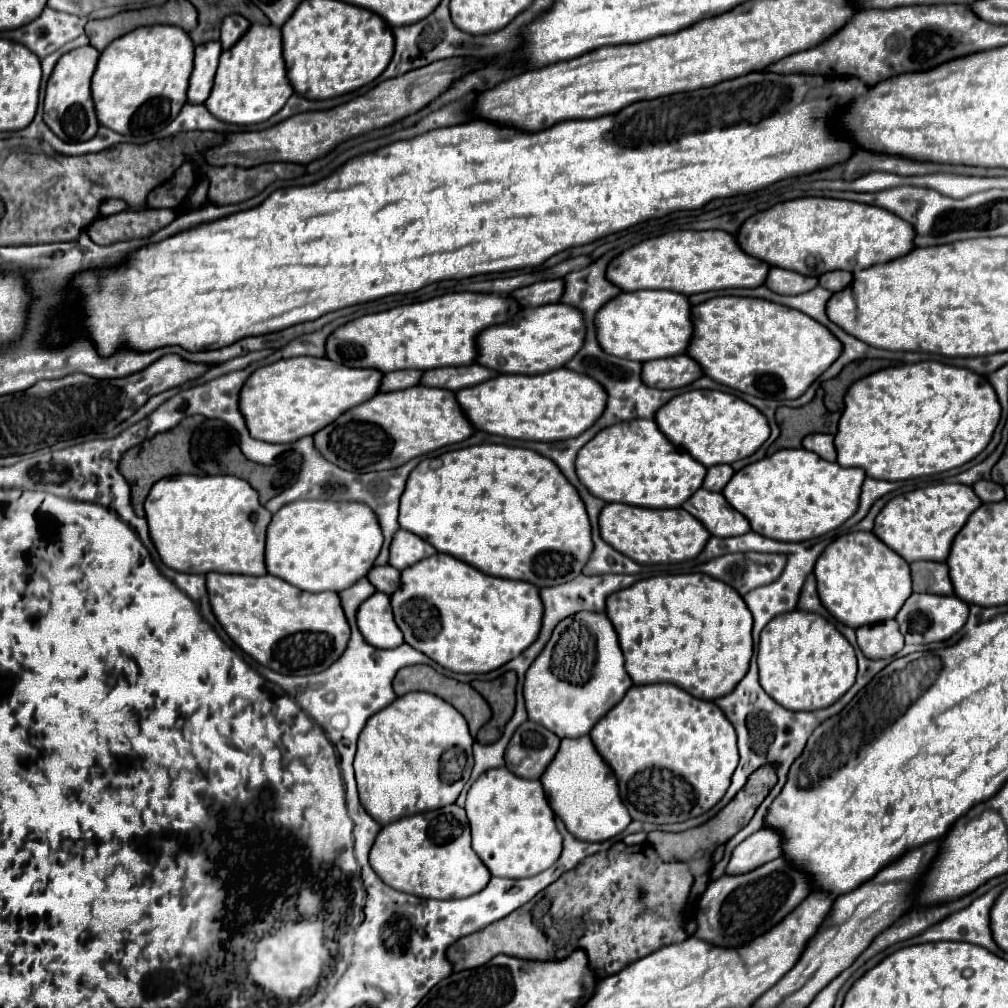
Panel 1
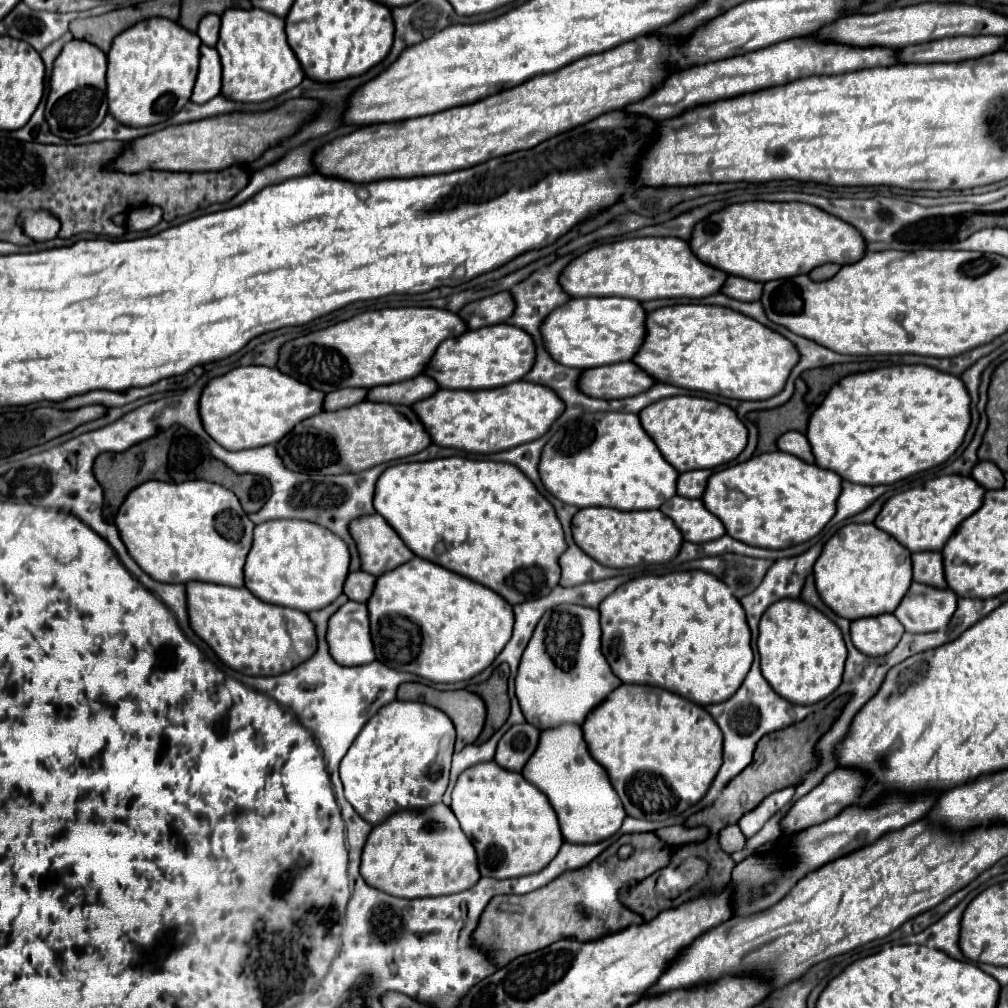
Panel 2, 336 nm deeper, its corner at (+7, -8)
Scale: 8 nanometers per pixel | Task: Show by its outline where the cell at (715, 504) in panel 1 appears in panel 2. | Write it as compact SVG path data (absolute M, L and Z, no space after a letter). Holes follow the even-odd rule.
M674 495L660 507L660 511L676 523L686 541L708 543L708 539L720 539L720 535L726 533L720 519L716 519L700 499Z

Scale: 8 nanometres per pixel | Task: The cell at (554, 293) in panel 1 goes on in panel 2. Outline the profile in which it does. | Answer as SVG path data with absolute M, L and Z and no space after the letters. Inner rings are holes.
M508 291L478 299L468 303L466 307L460 309L460 317L466 321L468 329L480 329L486 325L498 325L512 315L516 309L516 303L512 303L512 295Z

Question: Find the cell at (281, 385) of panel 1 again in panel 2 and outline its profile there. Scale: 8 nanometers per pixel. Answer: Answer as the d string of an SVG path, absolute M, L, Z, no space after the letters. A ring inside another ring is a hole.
M236 367L212 379L200 397L200 417L208 435L228 451L278 443L296 423L324 411L324 393L284 375L276 367Z

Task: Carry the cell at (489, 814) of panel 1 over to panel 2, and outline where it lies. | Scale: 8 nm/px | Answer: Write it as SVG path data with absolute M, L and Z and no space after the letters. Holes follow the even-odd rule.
M496 761L466 769L452 791L452 811L478 853L482 877L514 879L542 871L564 843L556 813L542 791L520 773L506 771Z

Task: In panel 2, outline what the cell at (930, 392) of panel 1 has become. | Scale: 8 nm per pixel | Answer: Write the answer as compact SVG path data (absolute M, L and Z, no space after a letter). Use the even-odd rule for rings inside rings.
M892 365L844 377L836 383L808 423L808 441L816 465L836 471L842 479L868 485L892 485L948 461L962 445L970 427L970 395L960 377L926 365Z

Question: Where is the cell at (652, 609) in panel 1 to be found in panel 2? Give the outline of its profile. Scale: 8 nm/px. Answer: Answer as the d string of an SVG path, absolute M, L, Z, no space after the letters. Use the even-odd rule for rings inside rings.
M676 571L662 577L632 579L600 603L600 615L602 649L622 683L654 685L678 693L692 703L712 705L730 699L750 671L752 647L744 609L720 579L704 571Z

